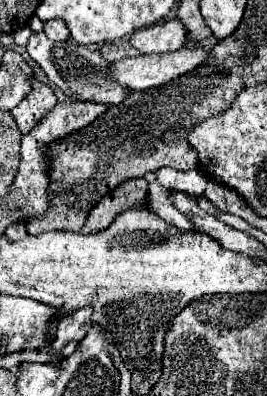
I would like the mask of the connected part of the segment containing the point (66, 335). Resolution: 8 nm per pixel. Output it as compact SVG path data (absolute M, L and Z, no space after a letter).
M85 306L85 308L79 308L79 310L67 314L65 318L61 318L59 328L57 328L57 338L53 342L51 352L59 354L67 342L83 340L87 330L91 330L91 324L93 324L91 322L91 312L93 312L93 308Z

